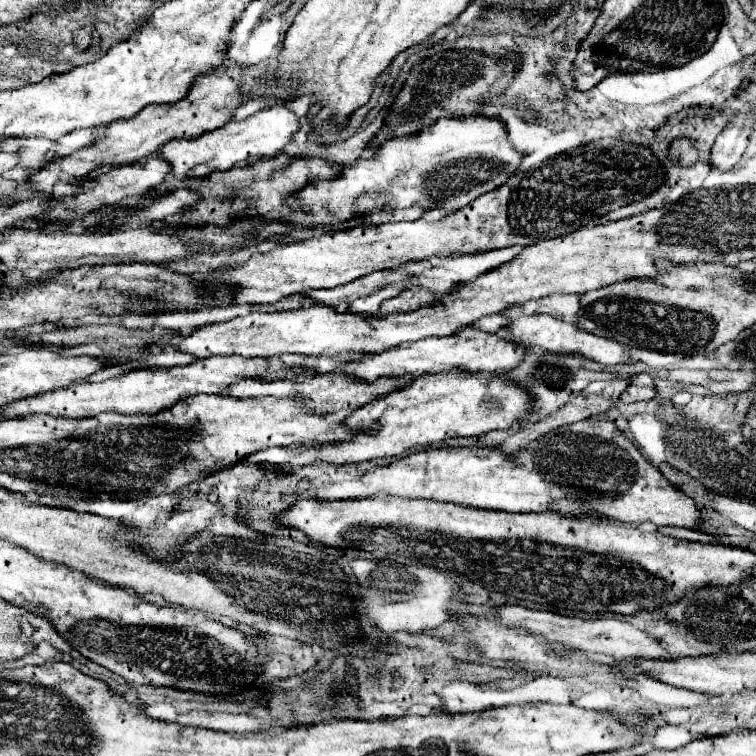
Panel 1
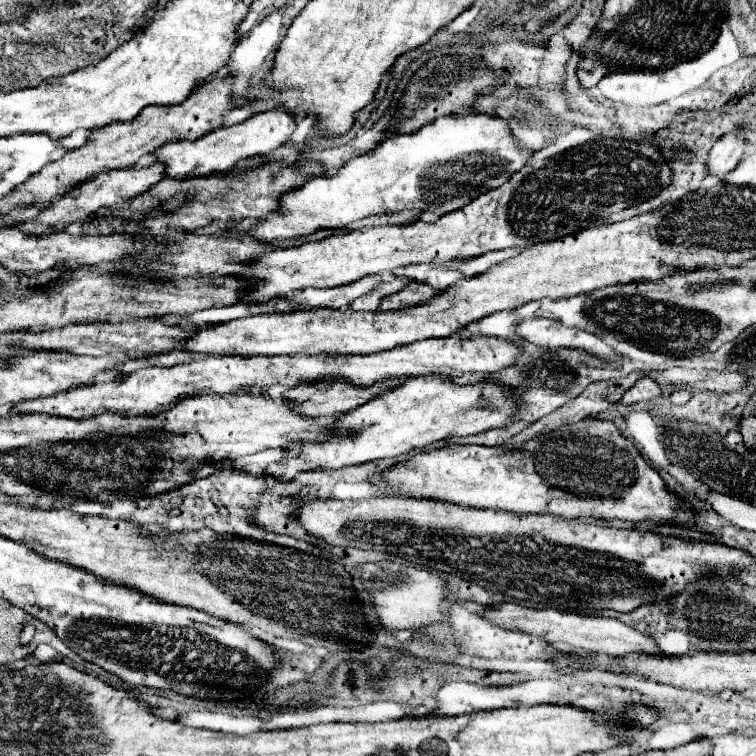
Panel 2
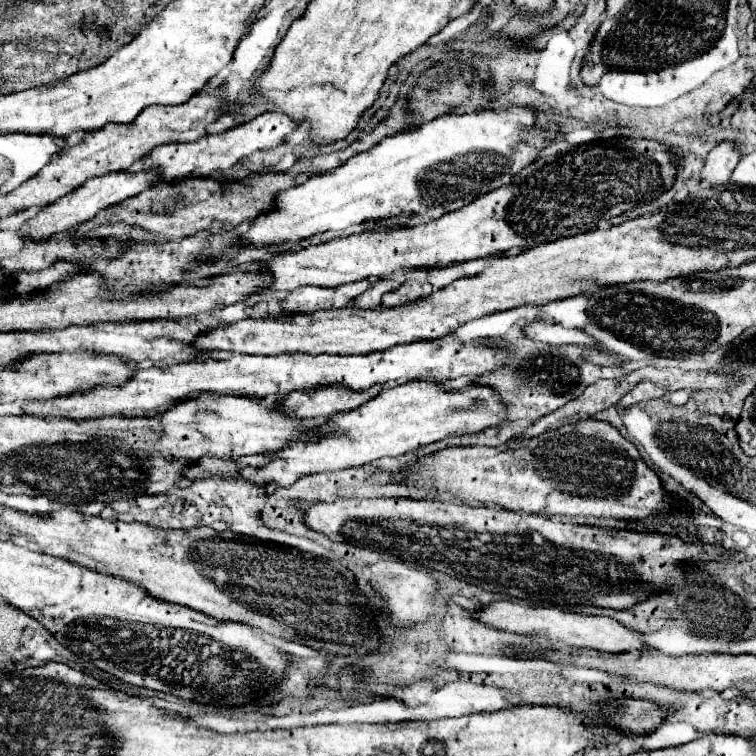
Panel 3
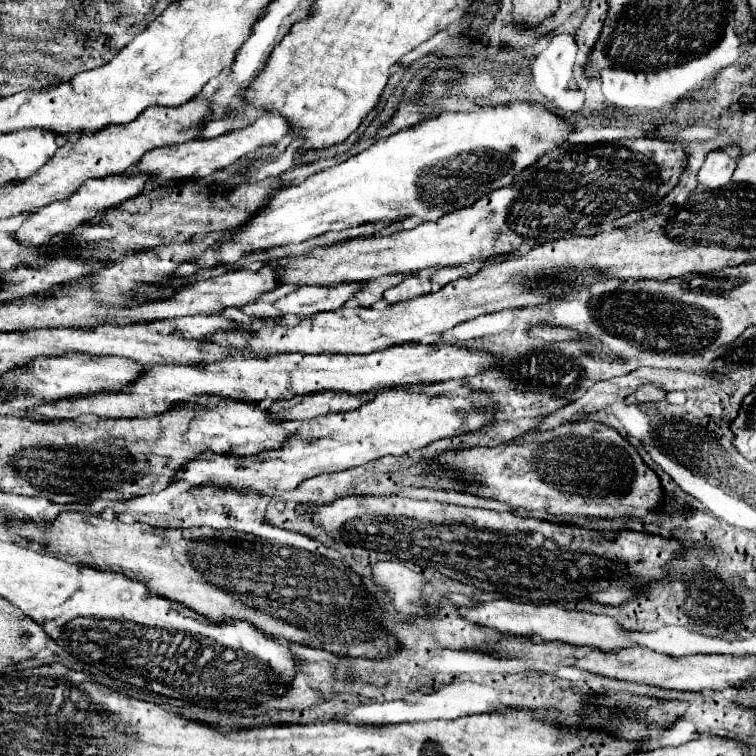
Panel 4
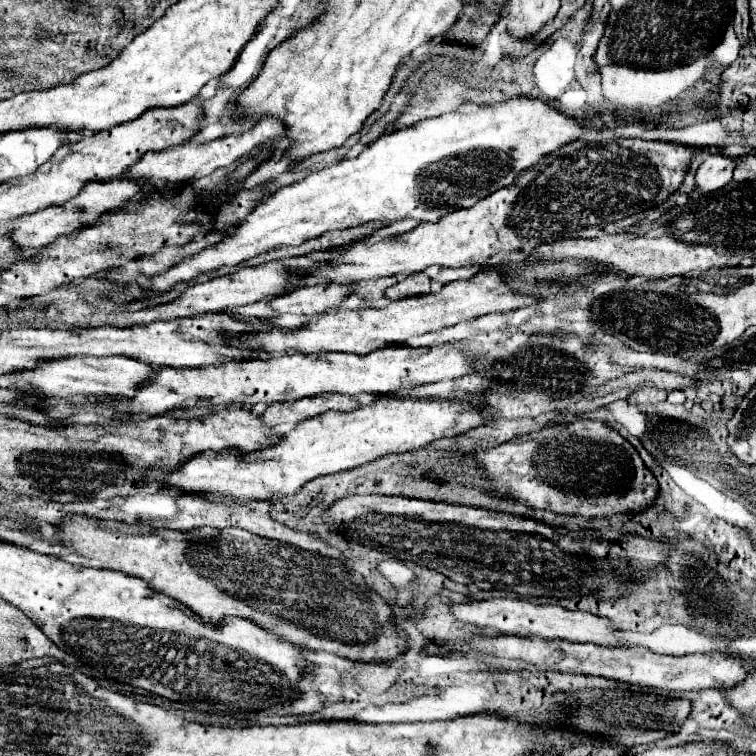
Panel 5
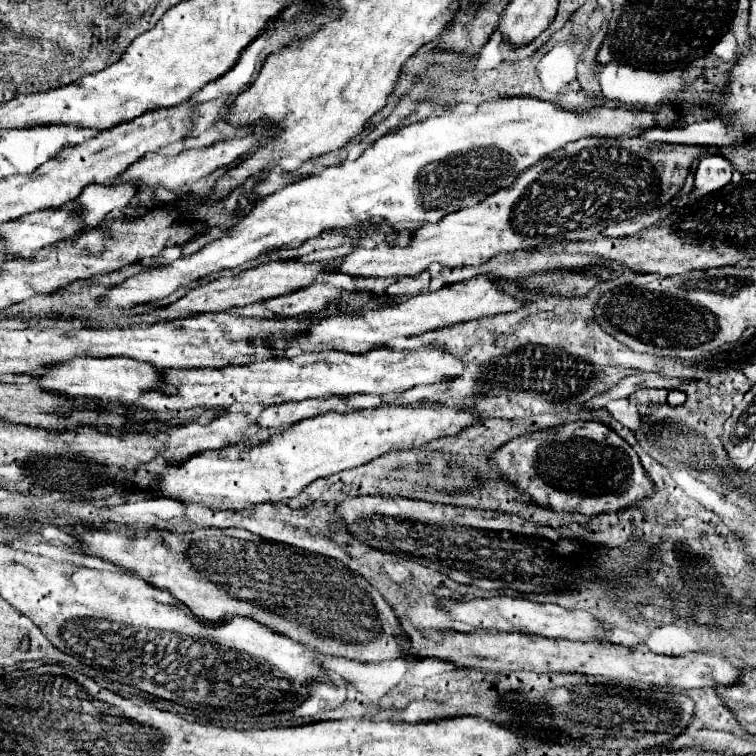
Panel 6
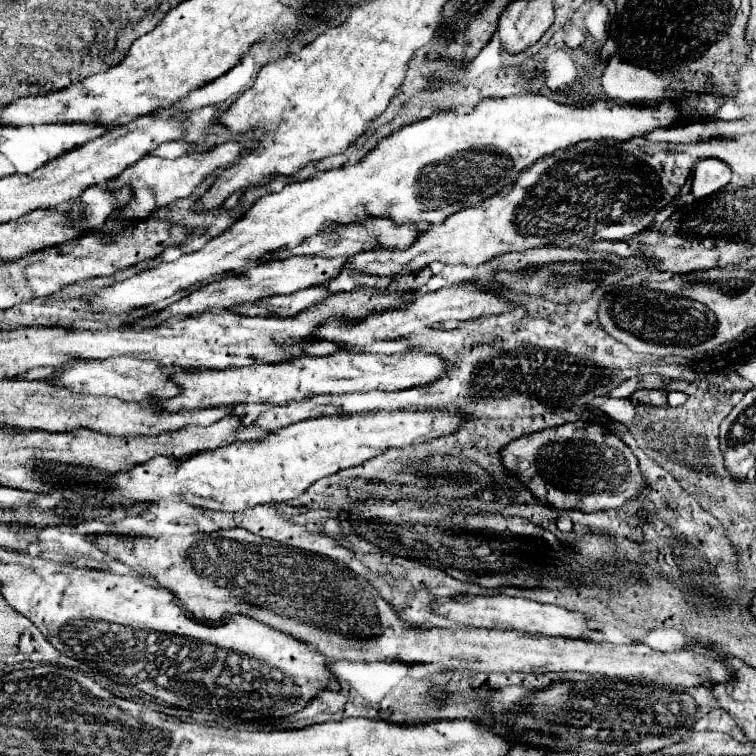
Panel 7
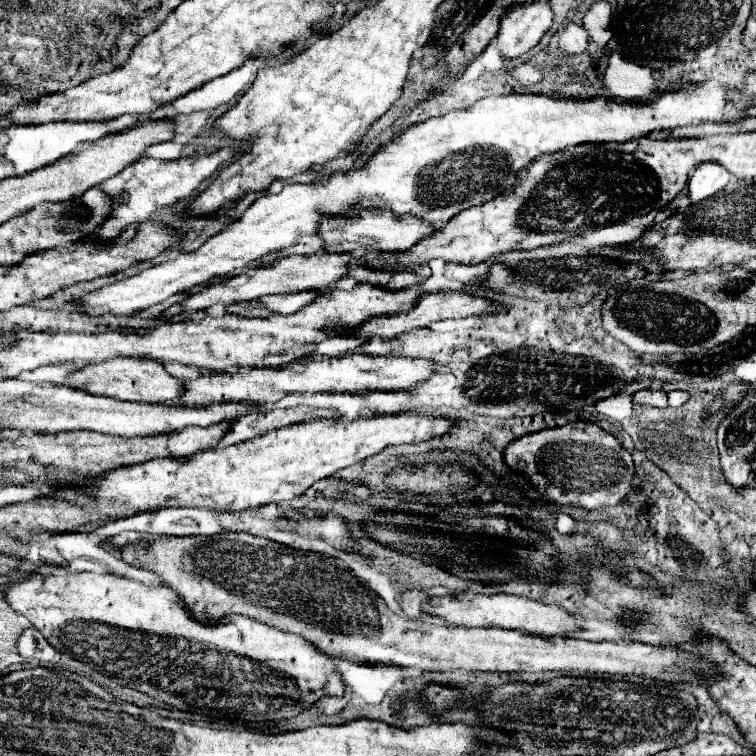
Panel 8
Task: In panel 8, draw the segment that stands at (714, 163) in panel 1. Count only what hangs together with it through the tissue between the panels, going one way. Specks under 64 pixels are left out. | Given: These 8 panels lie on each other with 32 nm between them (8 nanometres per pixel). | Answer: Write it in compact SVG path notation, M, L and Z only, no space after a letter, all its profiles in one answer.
M700 164L700 168L696 168L688 180L690 204L714 196L716 192L724 190L728 182L730 182L730 172L724 172L720 164Z

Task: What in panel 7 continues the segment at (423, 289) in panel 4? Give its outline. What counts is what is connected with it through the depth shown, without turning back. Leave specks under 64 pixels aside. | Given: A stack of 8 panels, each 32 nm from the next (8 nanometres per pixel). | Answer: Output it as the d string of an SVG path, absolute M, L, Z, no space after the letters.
M422 268L414 274L398 274L394 276L392 284L388 286L388 292L396 292L396 294L406 294L406 292L418 292L430 278L430 268Z

